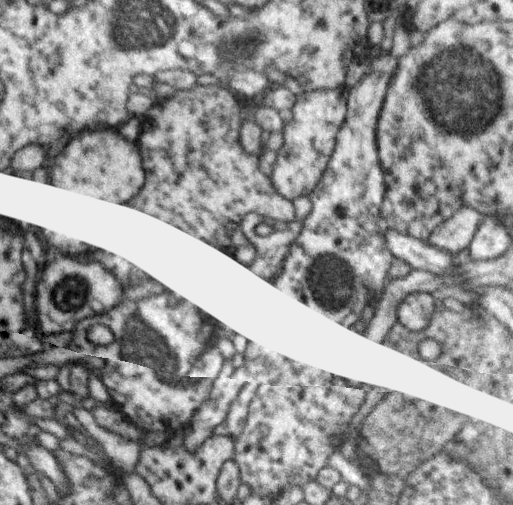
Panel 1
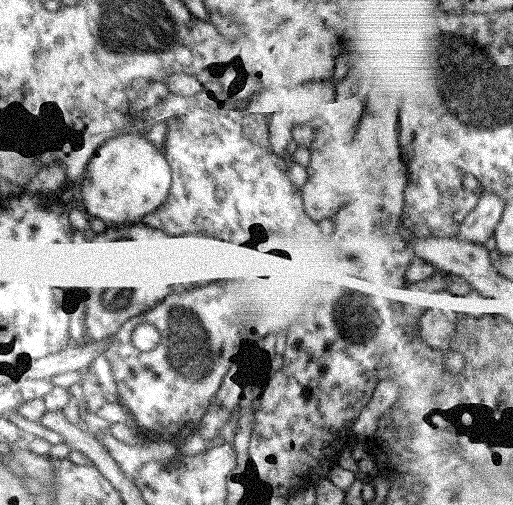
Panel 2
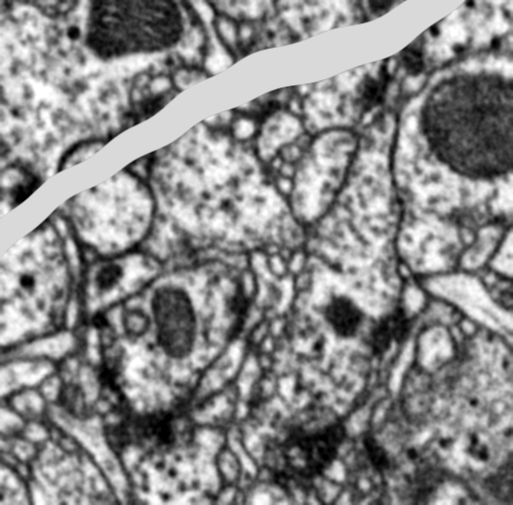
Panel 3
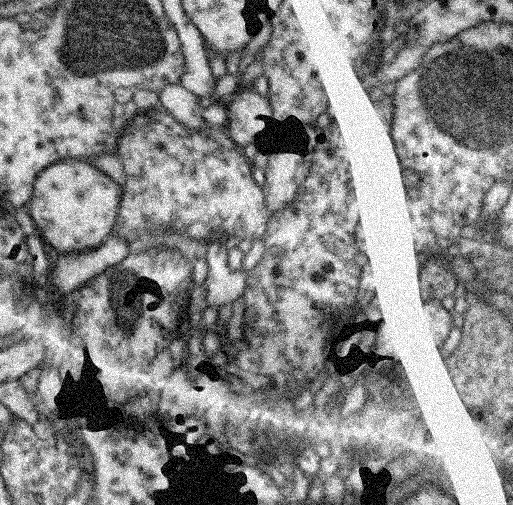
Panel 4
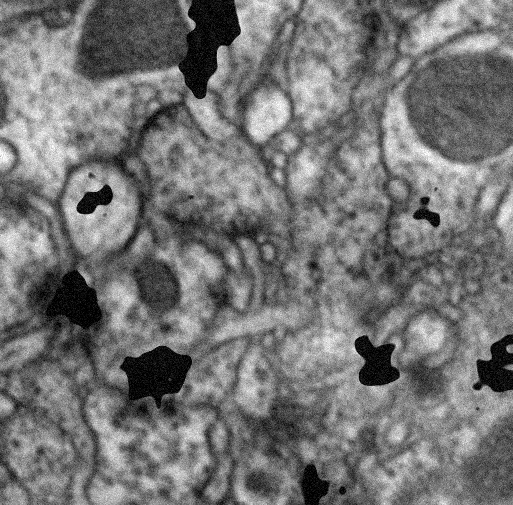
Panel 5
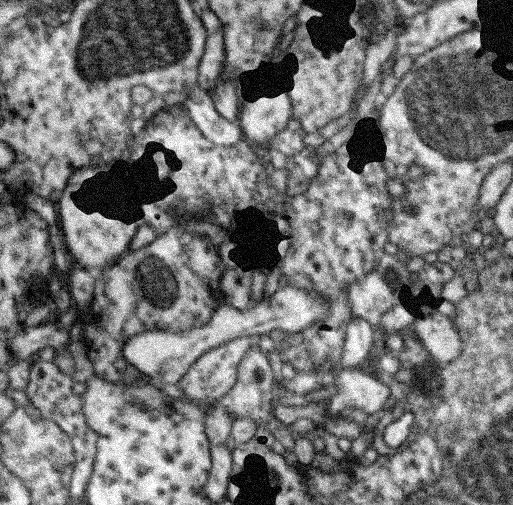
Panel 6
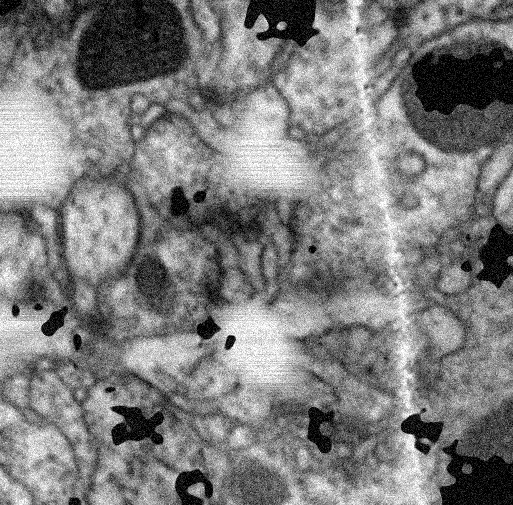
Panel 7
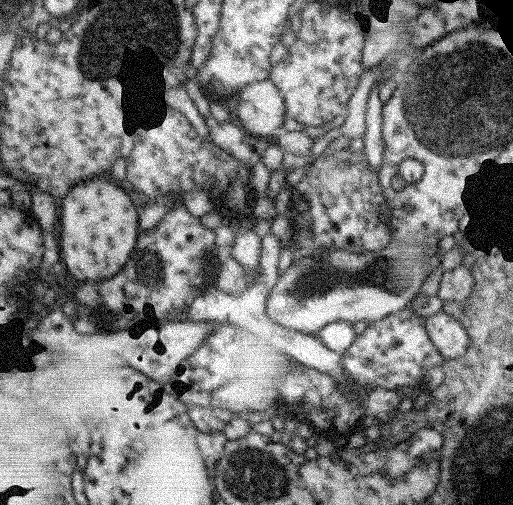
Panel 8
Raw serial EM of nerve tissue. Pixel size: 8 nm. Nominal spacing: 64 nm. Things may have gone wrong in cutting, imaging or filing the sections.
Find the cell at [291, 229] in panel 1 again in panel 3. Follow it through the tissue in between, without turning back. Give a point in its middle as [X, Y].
[273, 298]

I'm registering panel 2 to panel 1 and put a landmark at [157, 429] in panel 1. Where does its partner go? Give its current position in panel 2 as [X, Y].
[166, 446]

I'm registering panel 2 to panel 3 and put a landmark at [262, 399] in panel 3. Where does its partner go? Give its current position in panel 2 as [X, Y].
[269, 407]

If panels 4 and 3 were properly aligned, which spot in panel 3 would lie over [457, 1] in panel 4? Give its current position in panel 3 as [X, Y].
[452, 24]

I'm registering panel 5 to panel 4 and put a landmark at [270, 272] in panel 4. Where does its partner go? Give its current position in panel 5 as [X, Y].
[307, 266]

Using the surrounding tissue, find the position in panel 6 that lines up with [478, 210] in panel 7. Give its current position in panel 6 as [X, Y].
[479, 217]

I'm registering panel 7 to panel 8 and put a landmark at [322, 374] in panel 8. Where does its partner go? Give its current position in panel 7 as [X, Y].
[323, 381]

